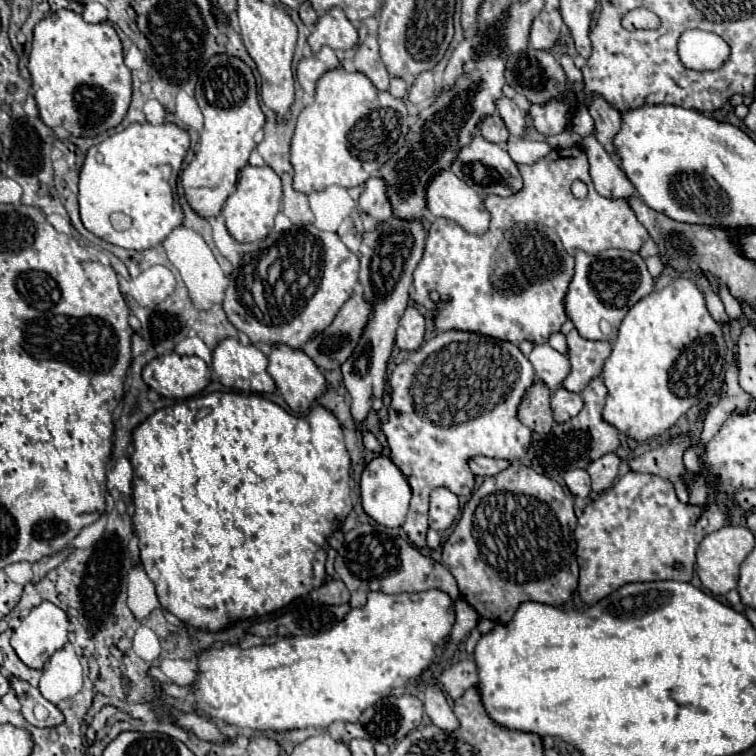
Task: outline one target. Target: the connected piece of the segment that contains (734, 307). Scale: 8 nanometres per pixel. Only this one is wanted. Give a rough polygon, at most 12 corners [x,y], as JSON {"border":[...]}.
{"border":[[718,284],[718,296],[730,318],[740,318],[742,308],[728,286]]}

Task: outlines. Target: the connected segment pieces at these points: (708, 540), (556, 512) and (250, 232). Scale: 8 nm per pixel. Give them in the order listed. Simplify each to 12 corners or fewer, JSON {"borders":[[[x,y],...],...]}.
{"borders":[[[724,526],[696,550],[698,576],[712,594],[738,584],[754,548],[752,530]],[[510,466],[442,548],[462,598],[506,624],[578,584],[574,502]],[[270,166],[240,170],[224,204],[238,242],[264,240],[280,210],[282,184]]]}

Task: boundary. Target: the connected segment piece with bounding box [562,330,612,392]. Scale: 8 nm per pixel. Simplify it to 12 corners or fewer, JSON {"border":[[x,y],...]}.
{"border":[[568,336],[572,372],[564,380],[570,392],[582,392],[602,374],[610,342]]}

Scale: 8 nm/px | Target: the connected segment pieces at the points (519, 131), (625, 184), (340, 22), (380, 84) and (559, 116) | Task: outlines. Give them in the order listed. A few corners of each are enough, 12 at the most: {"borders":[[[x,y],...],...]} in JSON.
{"borders":[[[510,98],[496,102],[510,134],[526,134],[526,118]],[[594,136],[582,146],[600,196],[636,196],[630,180]],[[332,8],[314,24],[308,44],[350,50],[356,26],[342,8]],[[368,36],[354,58],[378,90],[388,90],[390,76],[378,54],[378,40]],[[564,102],[532,104],[530,116],[540,134],[560,134],[574,110]]]}

